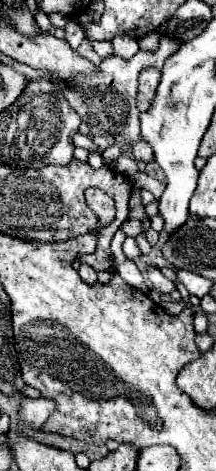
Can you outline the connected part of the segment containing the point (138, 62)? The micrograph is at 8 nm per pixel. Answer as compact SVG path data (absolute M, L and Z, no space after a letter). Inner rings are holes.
M168 35L160 37L160 45L154 51L138 51L132 59L122 57L108 57L100 63L98 75L84 77L78 75L70 85L62 87L64 97L68 99L70 107L80 115L82 127L80 133L90 137L100 149L106 149L112 143L118 143L120 149L128 149L132 143L140 141L140 121L138 121L138 107L136 107L136 87L138 87L138 75L146 67L162 69L164 61L180 47L180 43L172 43Z

